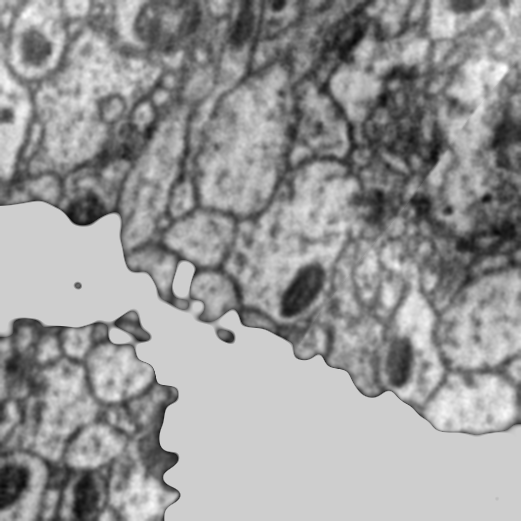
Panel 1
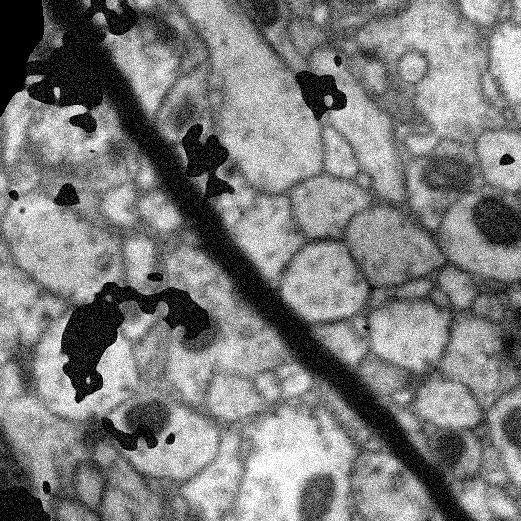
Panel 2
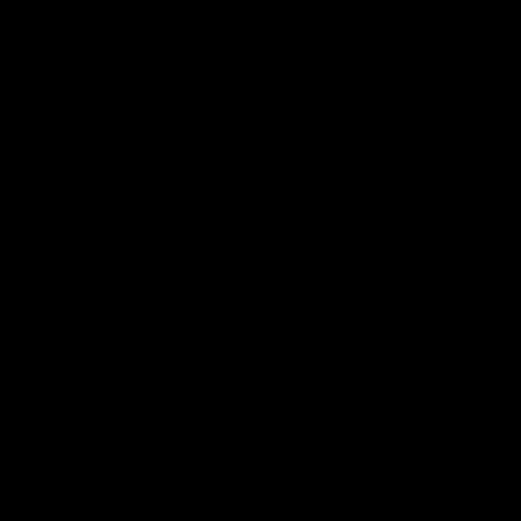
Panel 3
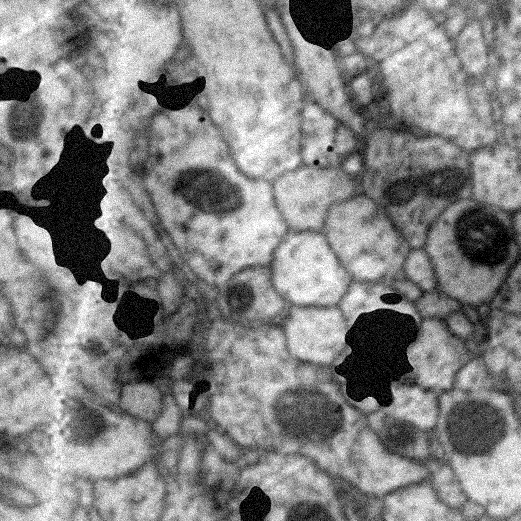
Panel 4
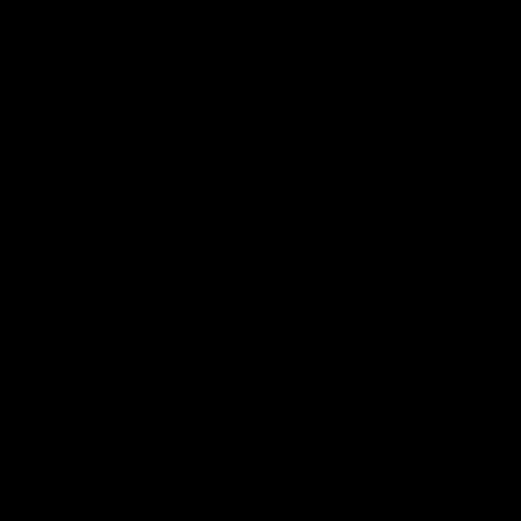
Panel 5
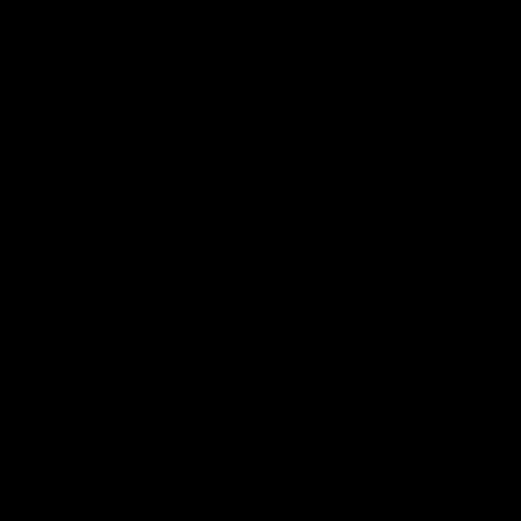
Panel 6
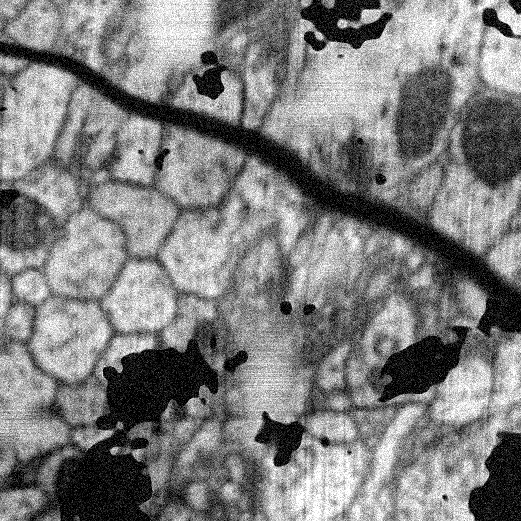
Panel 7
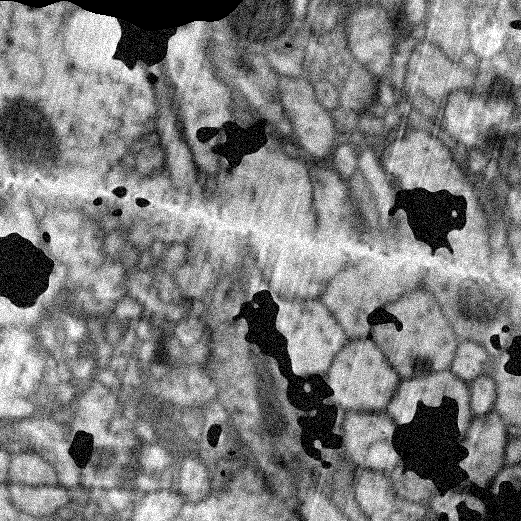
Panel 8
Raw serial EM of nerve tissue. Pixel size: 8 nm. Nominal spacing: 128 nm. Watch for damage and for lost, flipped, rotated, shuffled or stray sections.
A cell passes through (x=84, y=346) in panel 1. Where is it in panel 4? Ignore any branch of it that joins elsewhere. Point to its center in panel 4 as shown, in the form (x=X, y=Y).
(x=418, y=268)

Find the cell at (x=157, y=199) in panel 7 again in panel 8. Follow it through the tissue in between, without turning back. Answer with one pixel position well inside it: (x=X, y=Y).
(x=355, y=297)

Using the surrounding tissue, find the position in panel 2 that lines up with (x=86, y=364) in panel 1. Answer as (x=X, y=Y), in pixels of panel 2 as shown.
(x=452, y=323)

